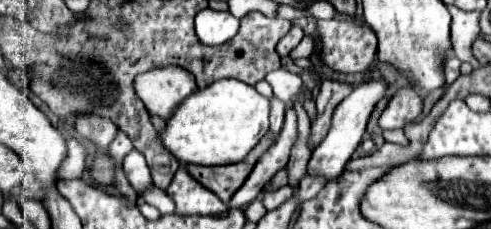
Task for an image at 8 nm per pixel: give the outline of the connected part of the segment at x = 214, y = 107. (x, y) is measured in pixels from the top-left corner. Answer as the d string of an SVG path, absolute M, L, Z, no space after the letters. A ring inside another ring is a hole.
M221 79L187 97L171 115L167 127L159 133L159 139L183 165L239 163L267 133L269 111L271 101L257 93L255 87L237 79Z

